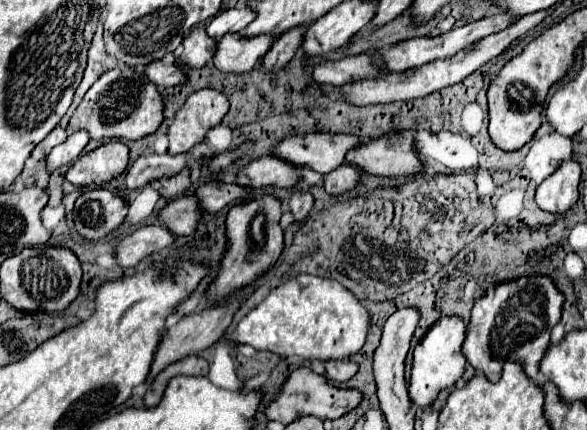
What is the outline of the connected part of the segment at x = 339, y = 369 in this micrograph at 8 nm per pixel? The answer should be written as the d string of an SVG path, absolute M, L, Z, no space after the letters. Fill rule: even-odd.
M341 359L341 361L327 361L325 363L325 377L335 383L343 383L351 379L357 373L357 365L351 359Z

